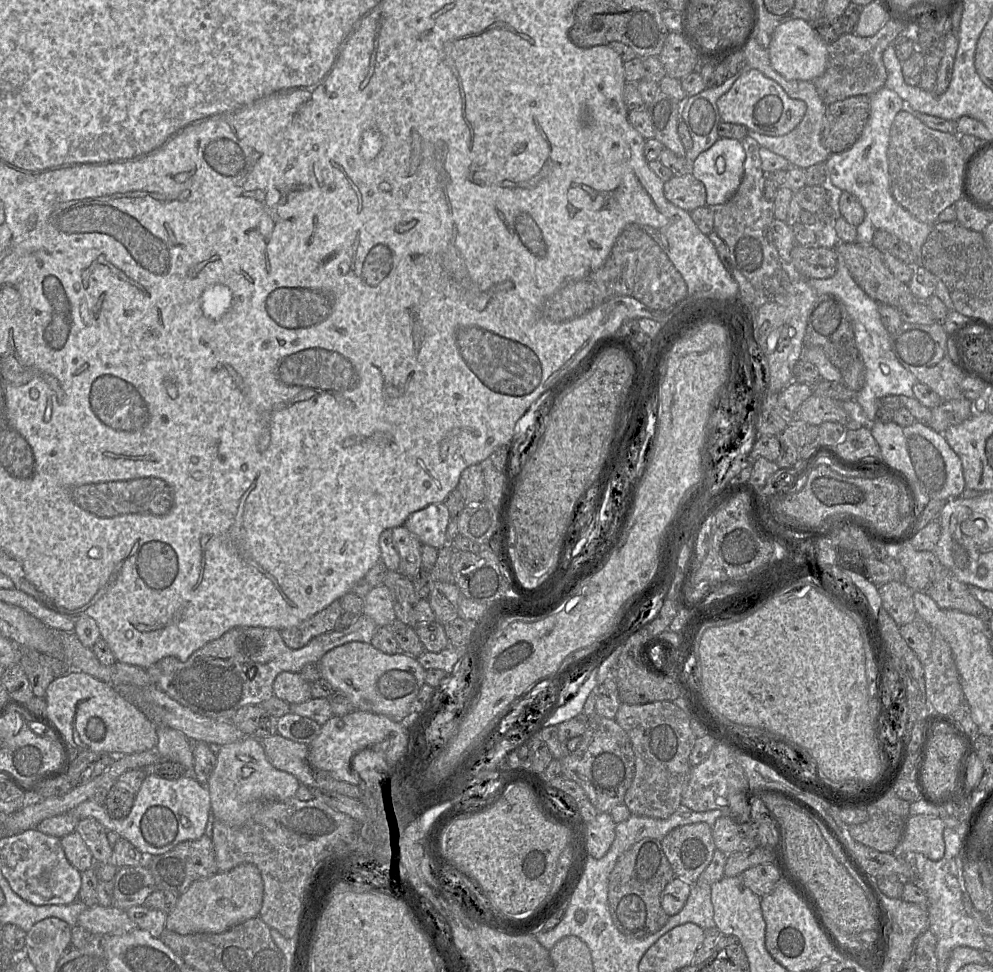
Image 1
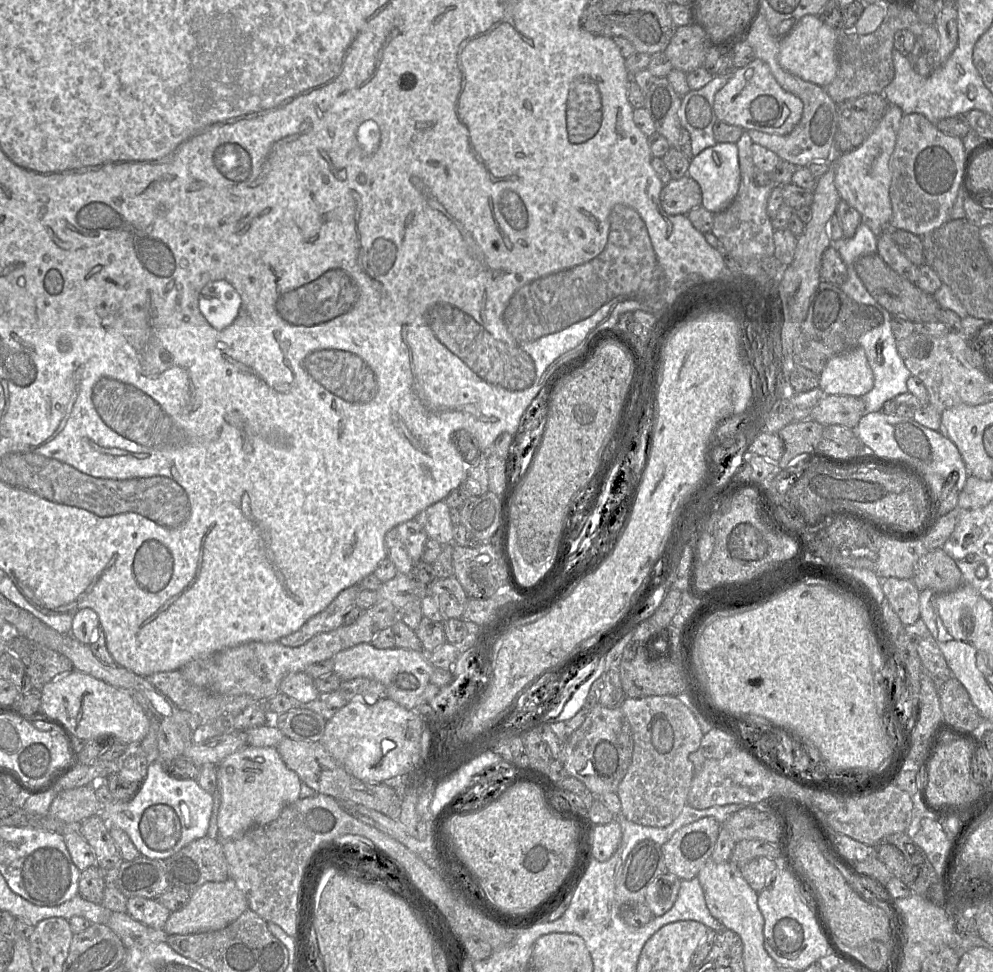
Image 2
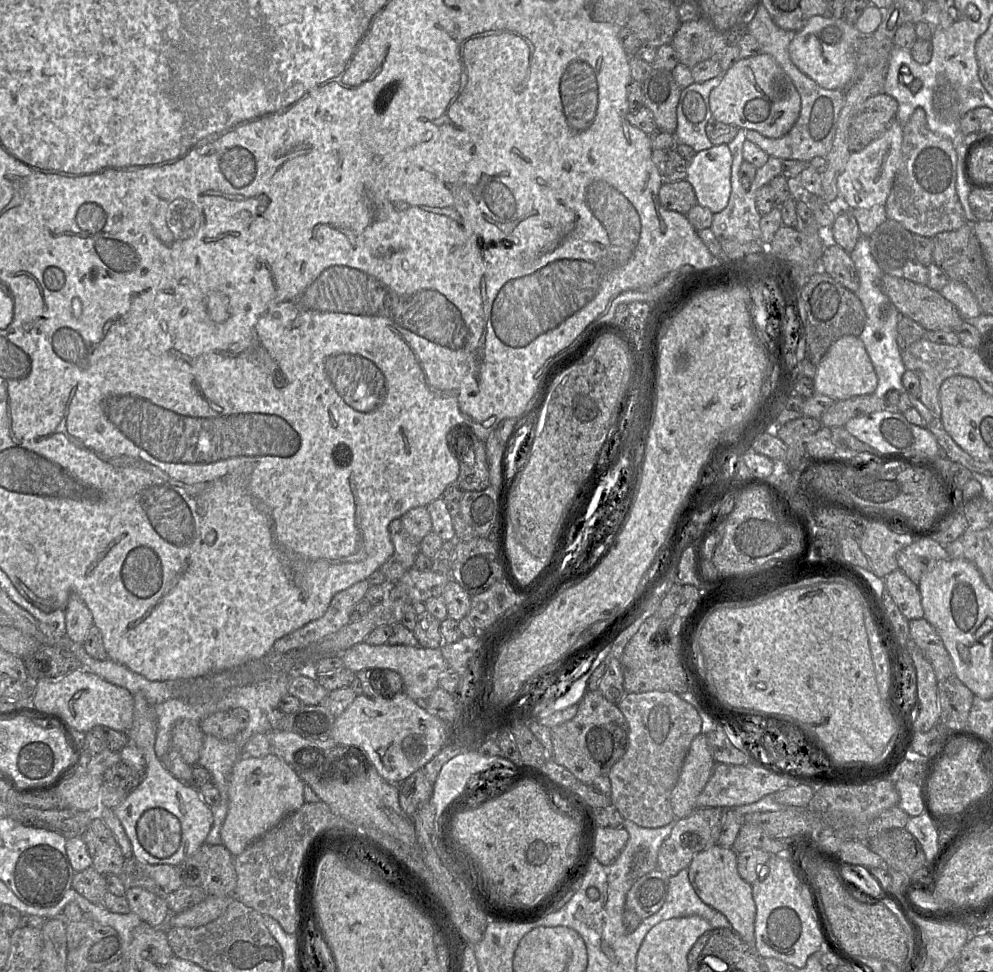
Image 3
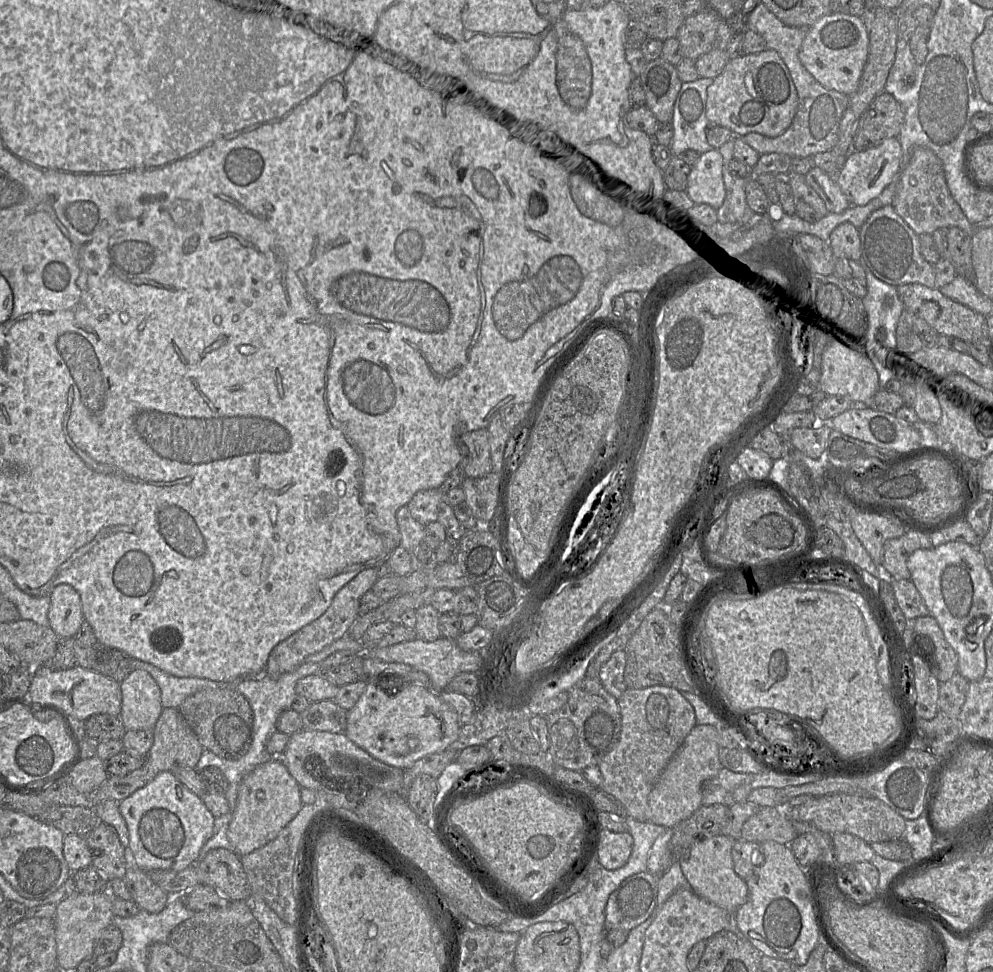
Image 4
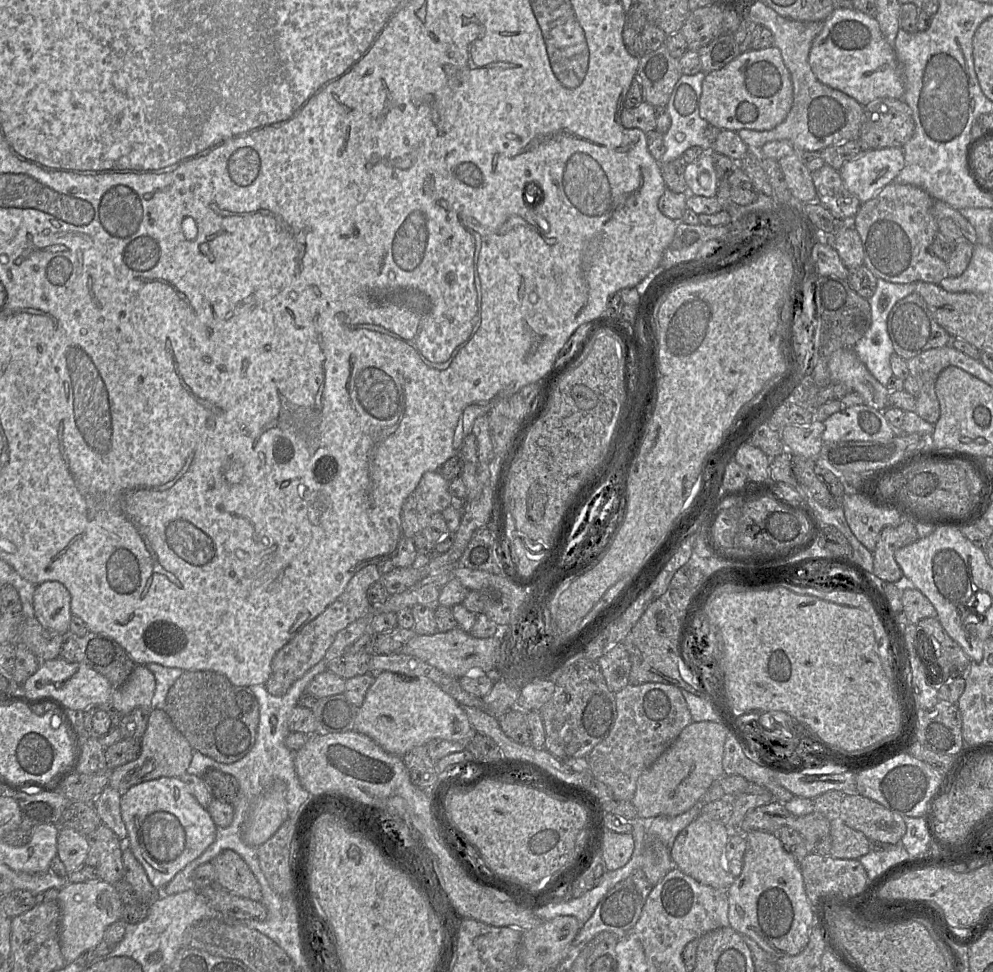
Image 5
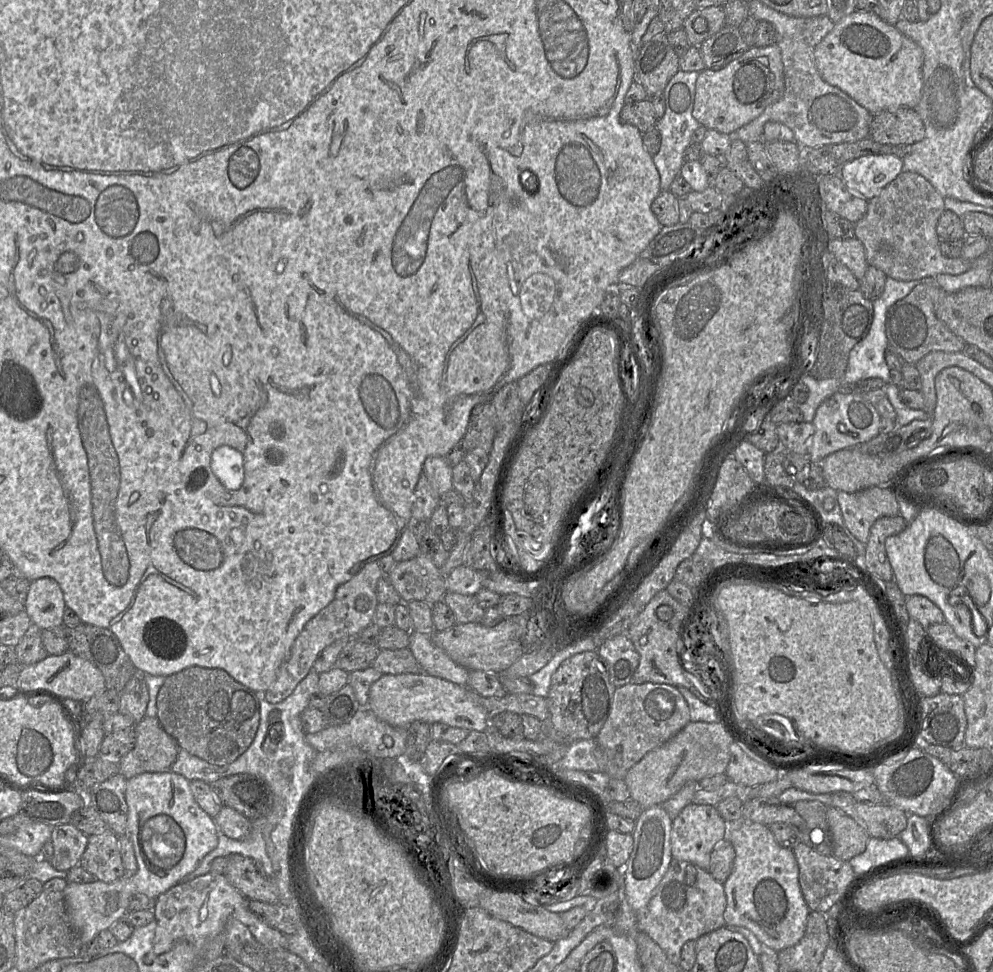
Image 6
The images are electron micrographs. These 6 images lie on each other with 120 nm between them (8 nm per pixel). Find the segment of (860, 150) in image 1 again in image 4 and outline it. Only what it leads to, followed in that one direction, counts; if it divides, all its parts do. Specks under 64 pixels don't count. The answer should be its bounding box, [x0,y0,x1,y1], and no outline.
[835,137,902,206]

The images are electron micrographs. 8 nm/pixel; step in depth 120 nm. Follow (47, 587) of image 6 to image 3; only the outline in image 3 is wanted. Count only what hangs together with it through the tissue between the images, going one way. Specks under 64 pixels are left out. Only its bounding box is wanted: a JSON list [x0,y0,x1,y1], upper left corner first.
[65,594,93,643]

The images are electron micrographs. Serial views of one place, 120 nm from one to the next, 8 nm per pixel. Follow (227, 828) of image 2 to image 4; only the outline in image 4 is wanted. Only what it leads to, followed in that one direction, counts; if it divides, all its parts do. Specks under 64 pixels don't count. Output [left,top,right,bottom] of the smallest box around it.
[228,758,303,857]

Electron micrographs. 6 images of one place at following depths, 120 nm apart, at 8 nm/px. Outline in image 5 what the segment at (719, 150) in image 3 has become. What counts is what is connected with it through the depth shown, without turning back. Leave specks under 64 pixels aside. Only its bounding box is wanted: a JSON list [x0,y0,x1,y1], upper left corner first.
[685,151,718,197]

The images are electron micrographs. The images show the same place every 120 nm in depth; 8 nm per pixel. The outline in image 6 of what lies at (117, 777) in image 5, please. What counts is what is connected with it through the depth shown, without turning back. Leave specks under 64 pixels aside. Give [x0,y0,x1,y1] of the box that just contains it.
[119,716,179,779]

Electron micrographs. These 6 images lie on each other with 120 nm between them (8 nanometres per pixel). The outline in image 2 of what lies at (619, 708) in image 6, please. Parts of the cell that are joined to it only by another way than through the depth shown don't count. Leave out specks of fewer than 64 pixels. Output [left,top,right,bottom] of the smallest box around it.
[617,696,704,827]

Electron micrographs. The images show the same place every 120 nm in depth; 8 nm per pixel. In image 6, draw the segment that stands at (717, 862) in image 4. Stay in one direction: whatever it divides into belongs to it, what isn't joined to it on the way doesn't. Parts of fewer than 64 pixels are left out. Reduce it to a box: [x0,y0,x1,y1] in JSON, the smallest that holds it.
[670,803,730,870]

